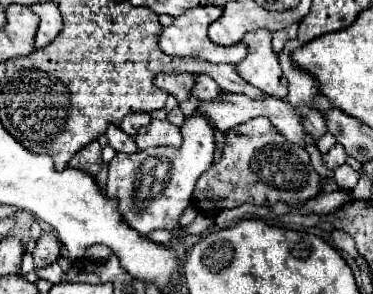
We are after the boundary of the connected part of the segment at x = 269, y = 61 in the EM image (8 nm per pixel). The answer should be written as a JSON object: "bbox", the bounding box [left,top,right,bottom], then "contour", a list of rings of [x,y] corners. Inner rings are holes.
{"bbox":[234,28,288,100],"contour":[[[264,28],[248,32],[242,42],[248,46],[248,54],[234,70],[254,88],[262,90],[266,96],[276,96],[280,100],[288,94],[288,80],[282,74],[278,56],[272,52],[272,34]]]}

